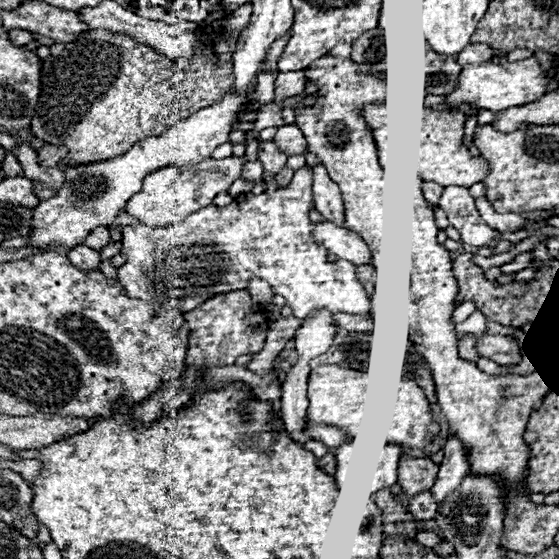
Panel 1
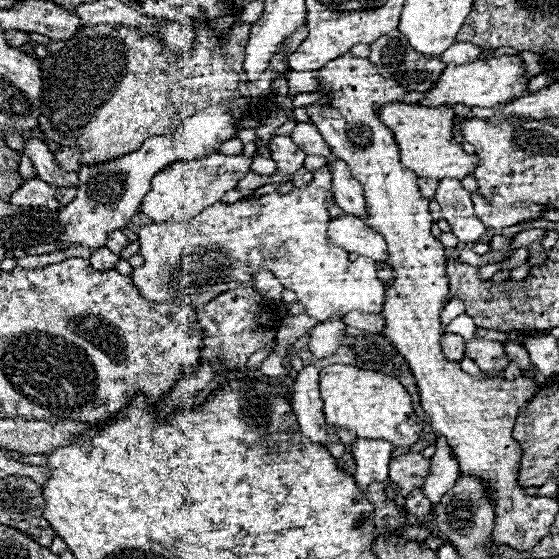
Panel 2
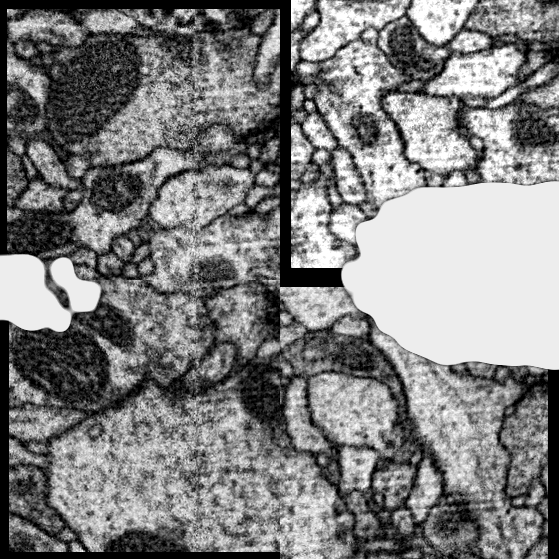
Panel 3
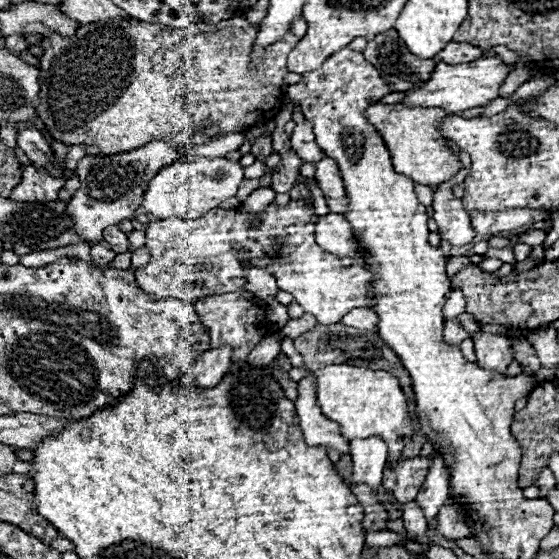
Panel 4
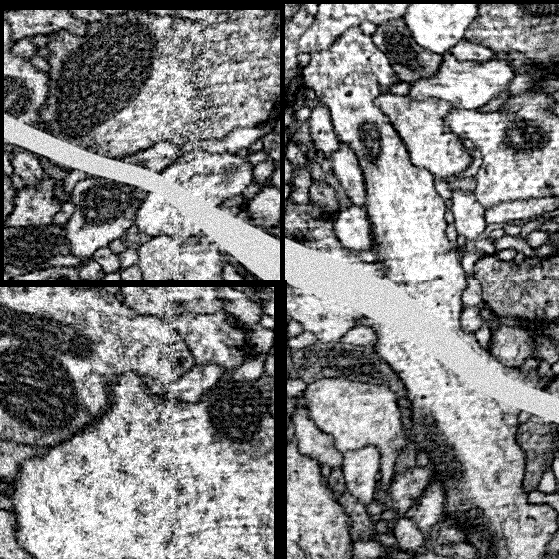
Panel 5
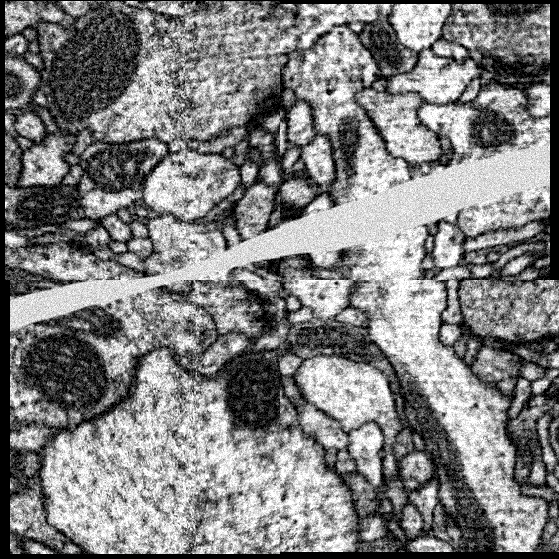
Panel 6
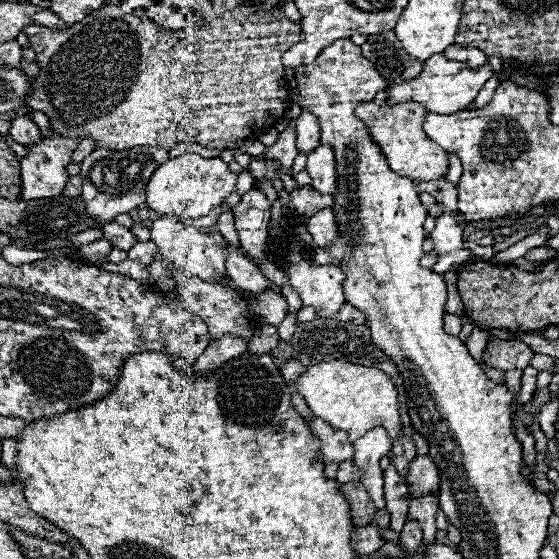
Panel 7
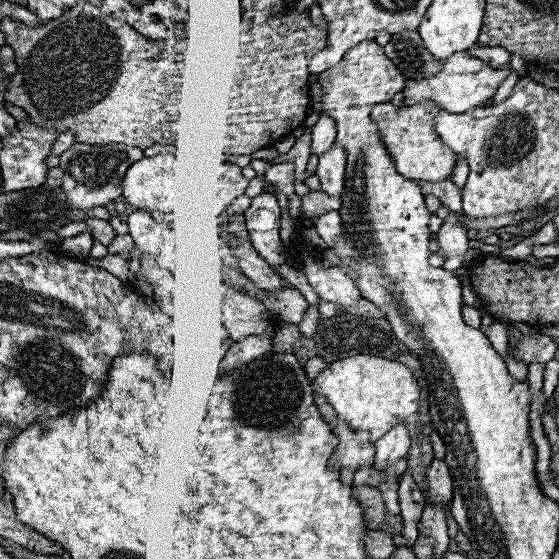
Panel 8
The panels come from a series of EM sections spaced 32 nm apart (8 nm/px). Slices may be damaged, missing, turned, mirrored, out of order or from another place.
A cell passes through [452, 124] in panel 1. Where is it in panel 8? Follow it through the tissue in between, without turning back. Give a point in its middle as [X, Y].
[408, 133]

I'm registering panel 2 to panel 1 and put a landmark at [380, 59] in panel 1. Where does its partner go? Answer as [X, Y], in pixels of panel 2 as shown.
[400, 62]

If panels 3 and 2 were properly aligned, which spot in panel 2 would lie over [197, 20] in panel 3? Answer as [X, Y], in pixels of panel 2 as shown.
[186, 6]

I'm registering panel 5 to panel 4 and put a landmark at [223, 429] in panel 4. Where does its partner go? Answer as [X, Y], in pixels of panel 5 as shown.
[208, 441]

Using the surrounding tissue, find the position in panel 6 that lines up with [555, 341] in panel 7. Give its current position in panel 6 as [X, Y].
[549, 353]

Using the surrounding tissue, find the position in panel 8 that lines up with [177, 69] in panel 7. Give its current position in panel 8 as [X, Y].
[157, 77]

